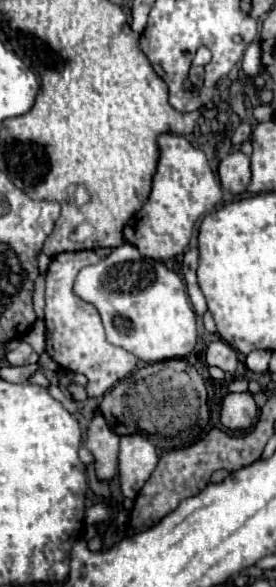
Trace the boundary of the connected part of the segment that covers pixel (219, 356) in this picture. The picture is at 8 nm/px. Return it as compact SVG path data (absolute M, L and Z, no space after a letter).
M215 339L207 345L207 363L221 367L227 373L233 373L237 367L237 351L221 339Z

